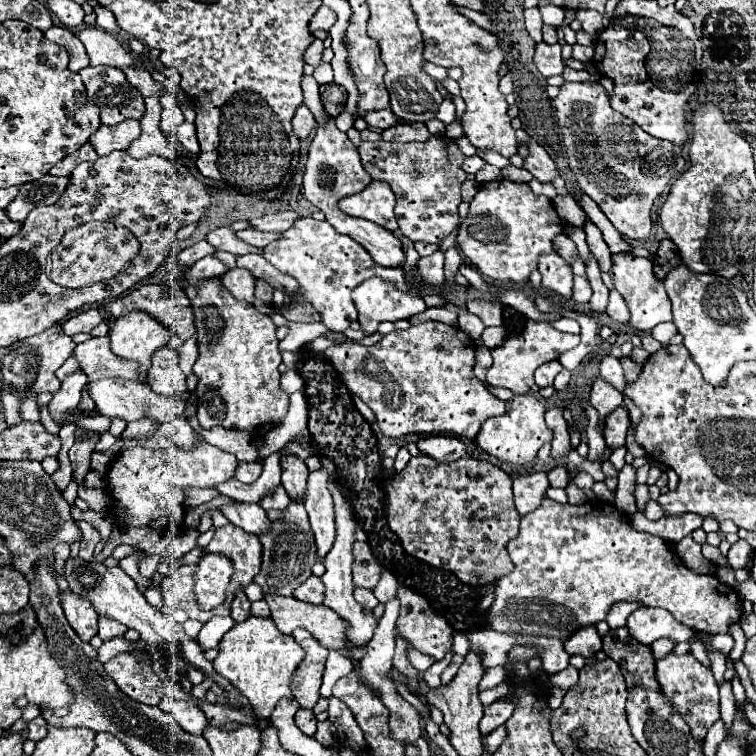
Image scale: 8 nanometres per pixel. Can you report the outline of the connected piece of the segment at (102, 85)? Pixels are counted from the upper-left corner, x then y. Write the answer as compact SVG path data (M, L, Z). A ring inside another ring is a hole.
M85 67L79 71L89 103L101 111L103 125L117 125L125 119L141 119L145 103L141 93L127 83L121 69L115 67Z

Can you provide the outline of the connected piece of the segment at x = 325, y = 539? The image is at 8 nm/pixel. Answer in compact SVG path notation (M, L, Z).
M309 473L305 509L309 513L309 523L315 533L317 555L323 559L335 541L335 521L333 521L333 497L327 489L329 473Z

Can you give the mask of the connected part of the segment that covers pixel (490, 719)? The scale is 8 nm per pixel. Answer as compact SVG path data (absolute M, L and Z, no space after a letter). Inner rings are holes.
M495 701L495 703L487 705L485 715L483 715L481 723L479 723L481 733L489 735L495 727L503 725L511 717L511 713L513 713L513 703L509 703L509 701Z

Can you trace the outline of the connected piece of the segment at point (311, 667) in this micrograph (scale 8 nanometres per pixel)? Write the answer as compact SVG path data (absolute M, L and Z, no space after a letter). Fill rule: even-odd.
M295 629L293 639L305 649L305 659L299 663L297 673L293 677L293 695L301 707L313 709L313 705L319 699L321 675L323 675L329 651L321 647L315 641L315 637L305 629Z

